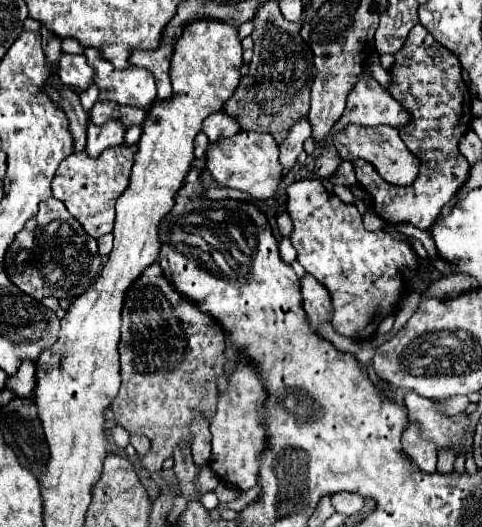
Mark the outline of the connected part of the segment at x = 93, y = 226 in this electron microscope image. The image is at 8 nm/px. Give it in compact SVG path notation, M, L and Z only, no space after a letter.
M117 146L107 152L103 152L97 160L89 158L87 152L71 154L61 162L61 166L55 172L55 180L51 184L53 196L59 198L71 216L81 222L85 232L93 238L99 238L103 234L109 234L113 230L113 220L115 220L115 200L117 196L127 188L129 184L129 174L133 166L137 146Z

